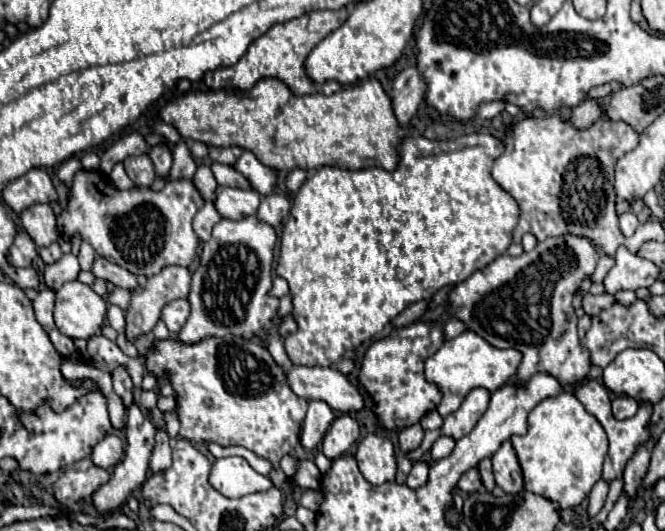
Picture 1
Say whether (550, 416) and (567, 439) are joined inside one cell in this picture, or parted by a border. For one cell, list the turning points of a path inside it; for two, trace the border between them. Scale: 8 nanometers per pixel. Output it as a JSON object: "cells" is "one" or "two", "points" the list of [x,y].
{"cells":"one","points":[[565,442]]}

